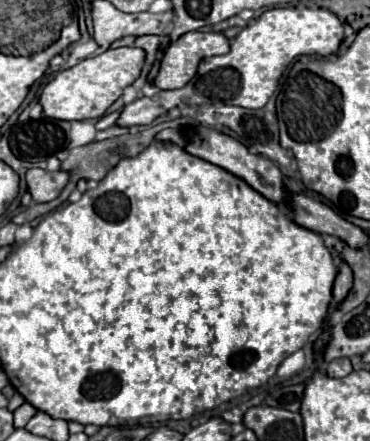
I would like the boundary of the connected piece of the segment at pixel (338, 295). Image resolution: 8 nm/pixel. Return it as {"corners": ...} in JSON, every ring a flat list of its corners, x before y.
{"corners":[[342,262,336,282,334,282,334,306,338,306,346,298,350,288,352,288,352,270,346,262]]}

